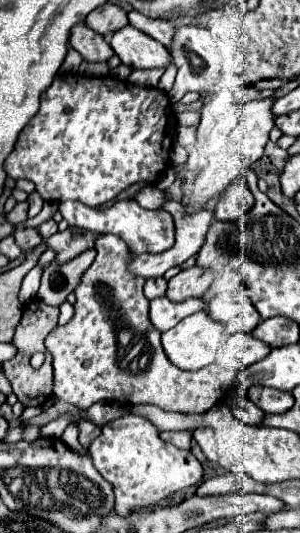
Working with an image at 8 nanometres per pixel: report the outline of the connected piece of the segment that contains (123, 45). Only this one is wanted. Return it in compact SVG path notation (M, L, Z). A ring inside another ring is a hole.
M131 25L113 33L111 47L121 63L131 69L163 69L171 59L165 45Z

